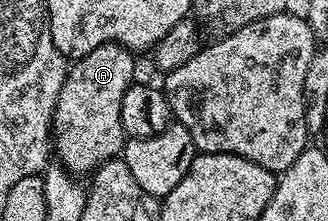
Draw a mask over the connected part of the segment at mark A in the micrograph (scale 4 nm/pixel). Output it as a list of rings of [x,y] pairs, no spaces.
[[[105,43],[67,70],[54,110],[52,151],[71,175],[82,177],[85,171],[93,173],[107,159],[121,156],[127,137],[120,125],[120,101],[124,101],[124,93],[135,78],[134,59],[135,52],[127,47]]]

